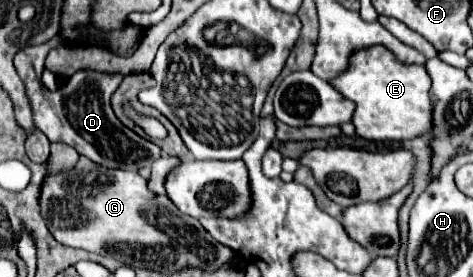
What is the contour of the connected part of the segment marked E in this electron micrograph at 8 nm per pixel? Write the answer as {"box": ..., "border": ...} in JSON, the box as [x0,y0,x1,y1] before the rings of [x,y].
{"box":[330,47,432,141],"border":[[[374,47],[372,51],[364,51],[352,67],[336,79],[336,83],[330,83],[336,87],[346,99],[352,99],[356,103],[356,115],[352,119],[356,133],[370,141],[410,141],[420,135],[426,135],[432,131],[432,101],[430,101],[430,75],[424,67],[404,67],[404,63],[396,63],[384,47]]]}

